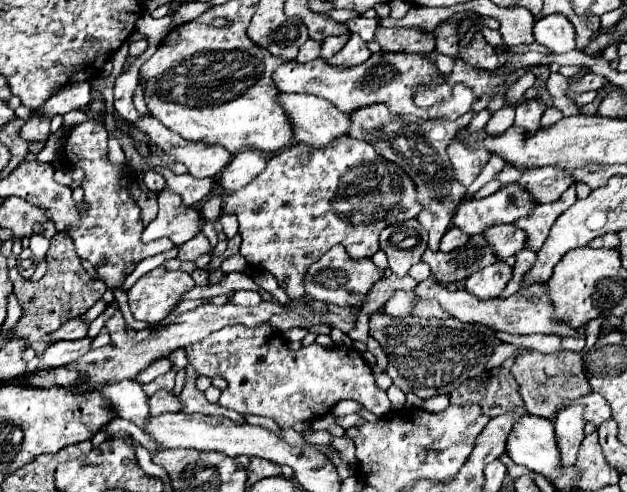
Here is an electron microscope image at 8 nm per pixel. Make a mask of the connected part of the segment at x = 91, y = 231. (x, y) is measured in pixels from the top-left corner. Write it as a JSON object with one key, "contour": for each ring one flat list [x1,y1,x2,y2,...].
{"contour":[[86,120,72,128,72,132,66,138,64,144,64,156,72,168,80,168,84,172,82,188,84,188,84,202,90,202,90,208,86,214,78,218,78,224,64,224,68,228,76,252,82,260,88,260,98,278,106,282,108,288,120,288,126,280,126,268,156,256,160,252,166,252,174,248,170,240,158,240,152,244,142,244,140,234,144,230,140,208,130,192,130,176,122,166,116,166,108,160,108,148,106,148,108,132,104,124,96,120]]}

